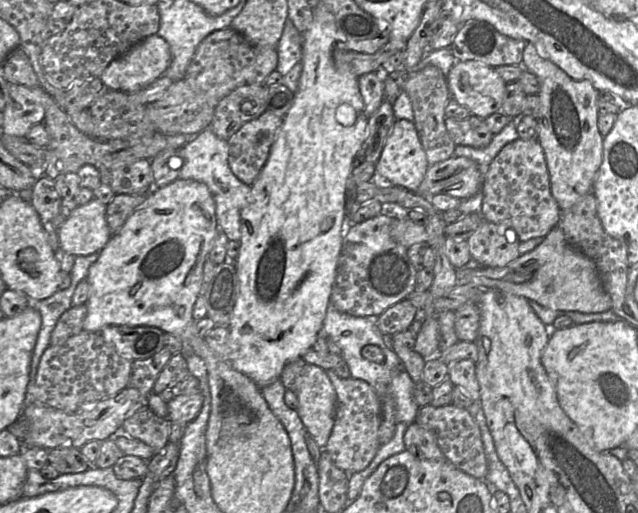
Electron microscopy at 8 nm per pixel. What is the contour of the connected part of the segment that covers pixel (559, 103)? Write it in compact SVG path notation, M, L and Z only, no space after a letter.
M527 42L523 51L524 69L535 74L540 82L540 109L538 120L538 141L540 142L548 167L551 194L561 211L569 209L582 197L593 191L593 183L603 159L603 139L598 128L599 91L588 80L575 80L549 59L539 55L535 44Z

